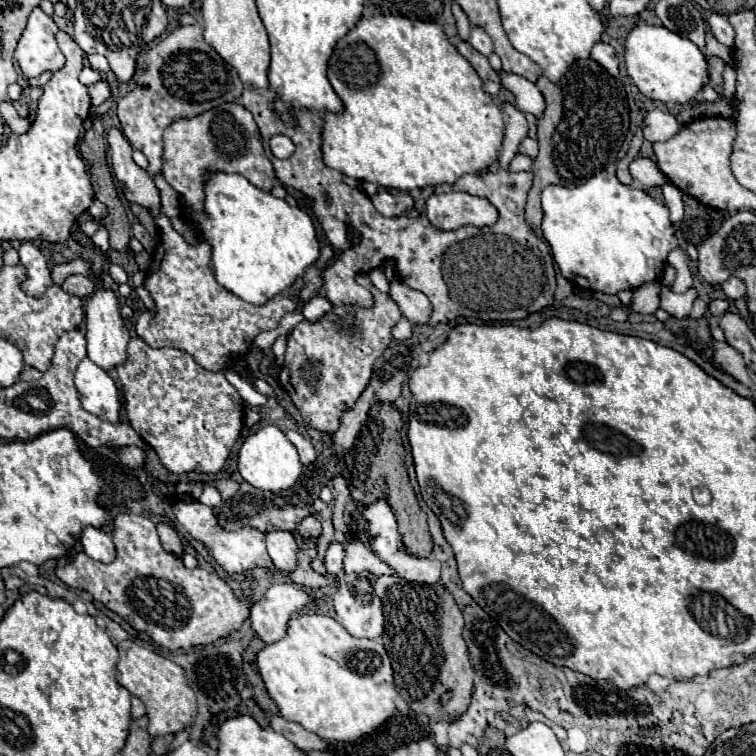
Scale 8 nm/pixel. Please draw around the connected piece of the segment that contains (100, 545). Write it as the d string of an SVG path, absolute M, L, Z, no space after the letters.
M86 526L80 534L80 544L82 544L84 552L98 562L112 562L116 556L112 536L102 528Z

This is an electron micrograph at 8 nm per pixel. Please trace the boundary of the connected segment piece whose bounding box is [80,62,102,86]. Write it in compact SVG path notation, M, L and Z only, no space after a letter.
M86 62L86 64L84 64L84 70L82 70L82 74L80 74L80 82L86 84L86 86L92 86L92 84L96 84L96 82L100 82L100 80L102 80L100 72L92 70L92 68L88 66L88 62Z

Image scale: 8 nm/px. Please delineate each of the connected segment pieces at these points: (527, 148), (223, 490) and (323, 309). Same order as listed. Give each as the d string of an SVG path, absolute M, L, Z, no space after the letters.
M524 138L522 144L520 144L520 148L518 148L518 154L530 156L530 158L534 160L536 154L538 154L538 144L536 144L536 140L532 140L532 138Z
M228 478L228 480L216 480L212 484L220 490L220 494L222 494L224 500L230 500L238 492L238 488L240 488L240 484L236 480L232 480L232 478Z
M314 296L314 298L304 306L302 314L304 314L304 318L306 318L306 320L316 322L316 320L320 320L320 316L322 316L322 314L326 314L326 312L330 310L330 306L332 306L332 304L330 304L326 298Z

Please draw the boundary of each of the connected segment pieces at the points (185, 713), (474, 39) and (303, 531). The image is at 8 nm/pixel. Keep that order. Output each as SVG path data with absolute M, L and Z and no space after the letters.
M124 640L118 644L118 682L136 698L140 698L146 706L148 716L148 734L152 738L164 734L176 734L186 730L196 718L196 696L192 688L186 684L184 670L172 660L132 642Z
M474 28L474 30L472 30L472 34L470 34L470 44L474 46L474 50L478 50L478 52L484 54L484 56L490 56L490 54L494 52L492 40L490 40L490 36L488 36L482 28Z
M312 515L304 518L296 528L295 533L307 538L312 538L317 544L321 535L321 525L319 521Z

